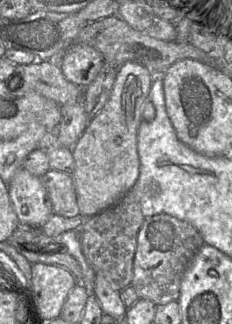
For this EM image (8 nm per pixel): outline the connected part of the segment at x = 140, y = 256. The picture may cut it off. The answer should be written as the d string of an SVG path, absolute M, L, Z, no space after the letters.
M167 214L145 218L137 235L131 281L138 297L156 306L178 301L181 279L204 244L200 233L186 221Z

